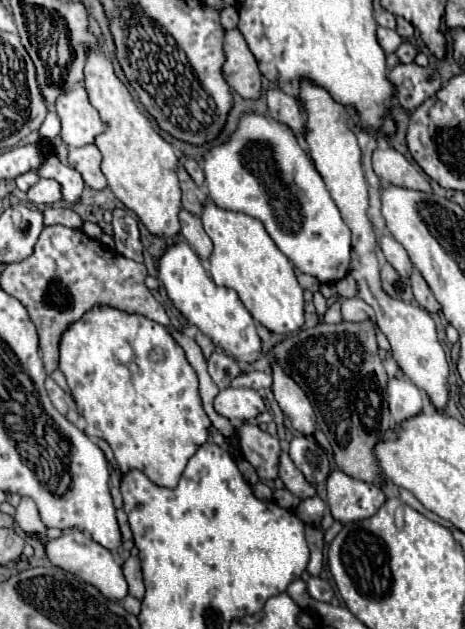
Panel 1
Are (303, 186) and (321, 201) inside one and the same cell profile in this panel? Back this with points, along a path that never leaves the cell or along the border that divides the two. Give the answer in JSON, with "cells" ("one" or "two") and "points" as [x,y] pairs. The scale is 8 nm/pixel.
{"cells":"one","points":[[312,191]]}

